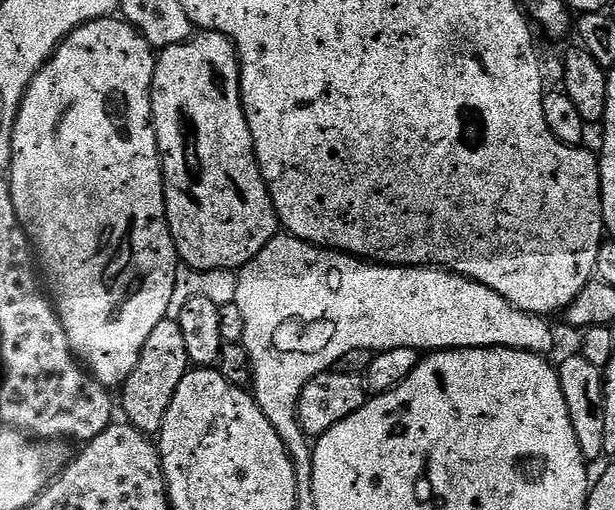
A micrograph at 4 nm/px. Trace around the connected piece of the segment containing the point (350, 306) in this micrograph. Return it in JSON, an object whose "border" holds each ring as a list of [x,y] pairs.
{"border":[[[279,232],[247,266],[243,266],[241,270],[237,271],[237,275],[238,283],[236,284],[234,305],[238,306],[240,313],[244,315],[244,336],[241,345],[246,346],[246,354],[250,357],[250,370],[254,373],[254,387],[252,387],[254,400],[258,403],[260,412],[264,412],[264,416],[268,416],[268,424],[272,424],[272,428],[276,428],[276,432],[282,437],[282,442],[285,444],[294,465],[298,489],[302,492],[310,492],[314,489],[314,452],[311,439],[300,428],[298,401],[304,388],[311,380],[316,376],[333,371],[339,360],[348,356],[348,352],[356,352],[357,350],[377,352],[392,348],[412,348],[419,352],[437,352],[440,350],[467,350],[481,346],[503,346],[513,350],[550,356],[554,350],[554,330],[546,323],[549,321],[545,317],[518,310],[512,304],[508,304],[508,300],[504,300],[504,296],[500,296],[500,292],[492,292],[492,288],[488,288],[471,278],[466,278],[462,274],[453,274],[451,270],[433,266],[383,266],[376,262],[356,258],[352,254],[343,254],[341,250],[328,250],[324,246],[313,246],[311,242],[305,242],[285,232]]]}

